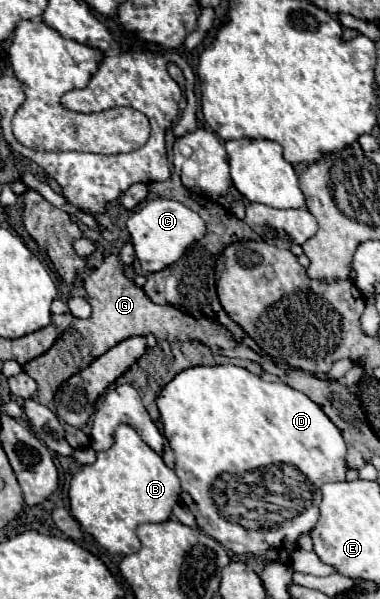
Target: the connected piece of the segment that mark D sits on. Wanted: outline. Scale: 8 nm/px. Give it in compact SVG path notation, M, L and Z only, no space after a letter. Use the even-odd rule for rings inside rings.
M199 365L181 371L163 387L161 395L157 397L157 407L163 421L163 435L167 437L169 445L173 443L171 449L175 451L175 471L181 481L181 499L189 503L187 507L195 515L197 527L217 539L231 553L251 555L257 565L289 563L289 557L293 557L297 551L299 537L311 533L313 525L317 523L321 485L327 481L345 481L345 439L333 421L329 421L321 407L305 393L283 383L267 383L259 375L235 365ZM277 463L289 463L297 467L307 481L301 477L301 473L297 473L297 469L293 469L291 477L281 477L281 493L273 495L273 503L249 499L245 505L215 505L211 497L211 485L221 473L243 475L245 471Z

